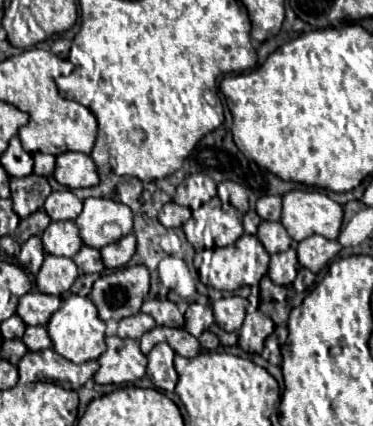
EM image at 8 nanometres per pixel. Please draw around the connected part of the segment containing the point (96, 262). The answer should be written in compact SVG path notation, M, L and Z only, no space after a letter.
M83 246L75 256L73 256L73 262L77 264L77 268L81 272L101 272L105 266L101 262L101 254L97 248L91 248L91 246Z

